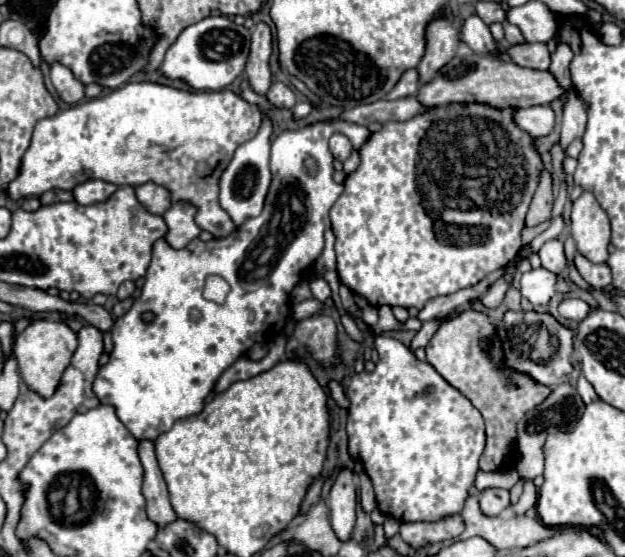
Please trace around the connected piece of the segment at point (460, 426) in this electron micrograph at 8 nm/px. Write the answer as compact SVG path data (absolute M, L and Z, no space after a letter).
M340 284L342 308L350 314L356 326L364 334L374 336L374 348L378 350L378 362L372 372L360 372L350 378L348 384L348 454L354 462L360 462L368 474L376 502L382 514L396 518L398 522L436 522L454 514L460 514L478 474L478 460L484 452L484 420L472 402L450 386L428 362L420 362L414 352L400 340L384 334L374 334L362 320L362 308L354 302L348 288Z

